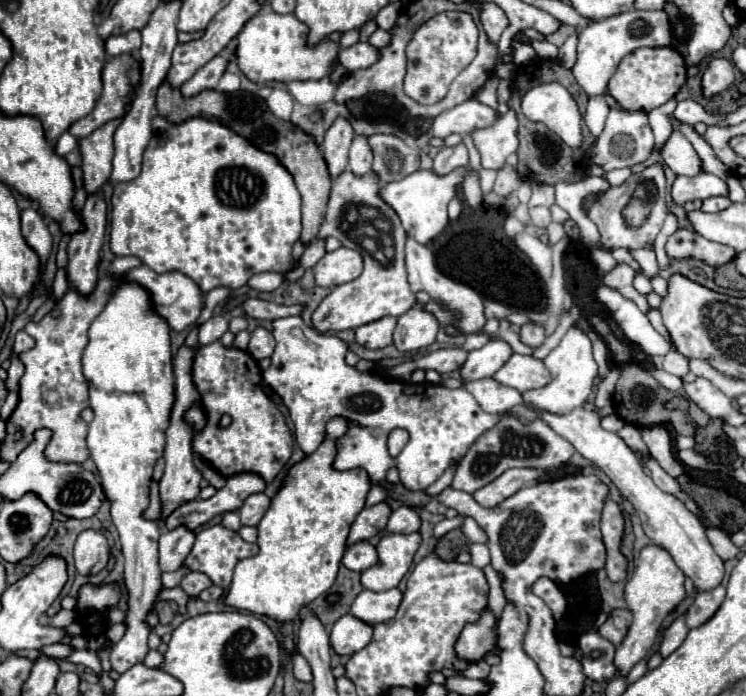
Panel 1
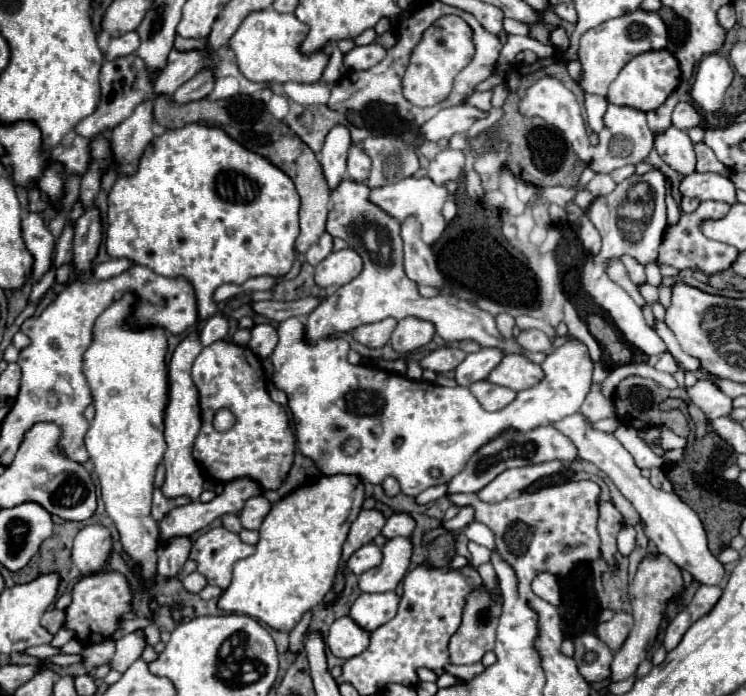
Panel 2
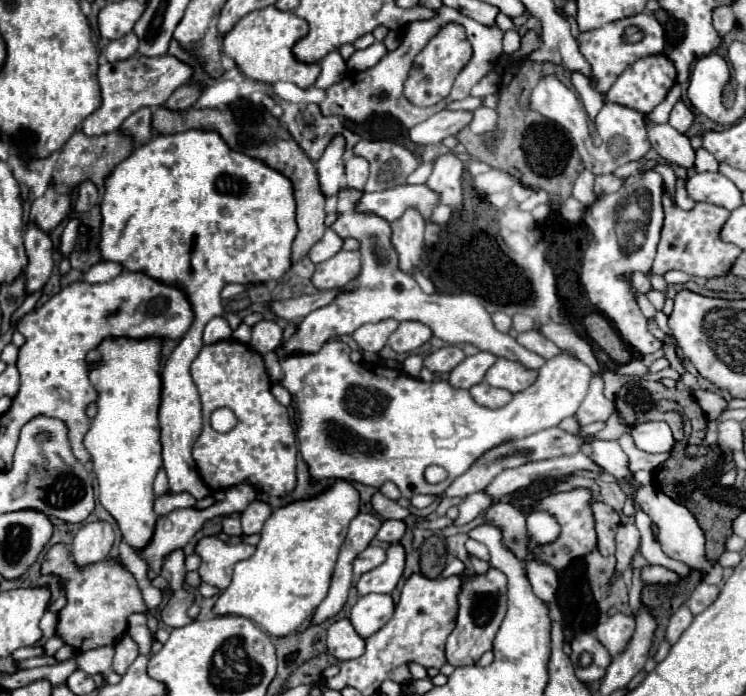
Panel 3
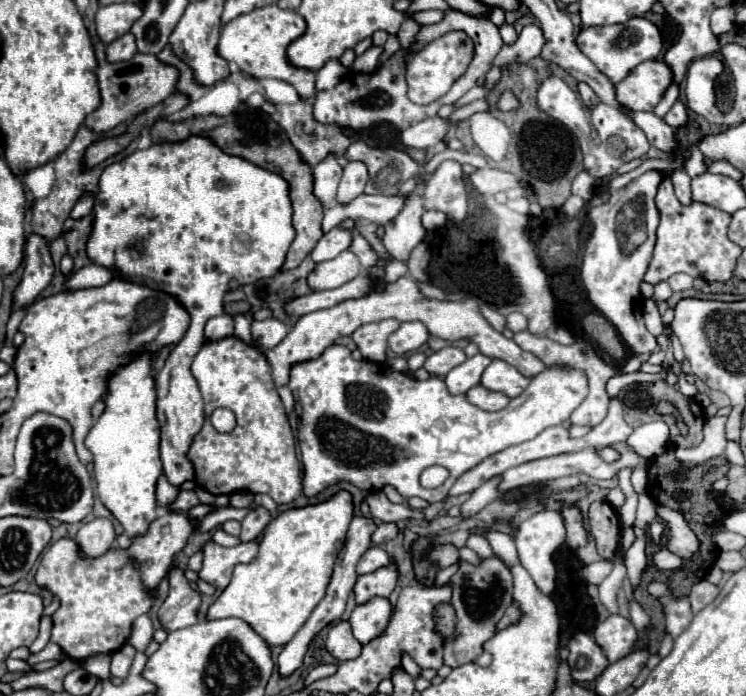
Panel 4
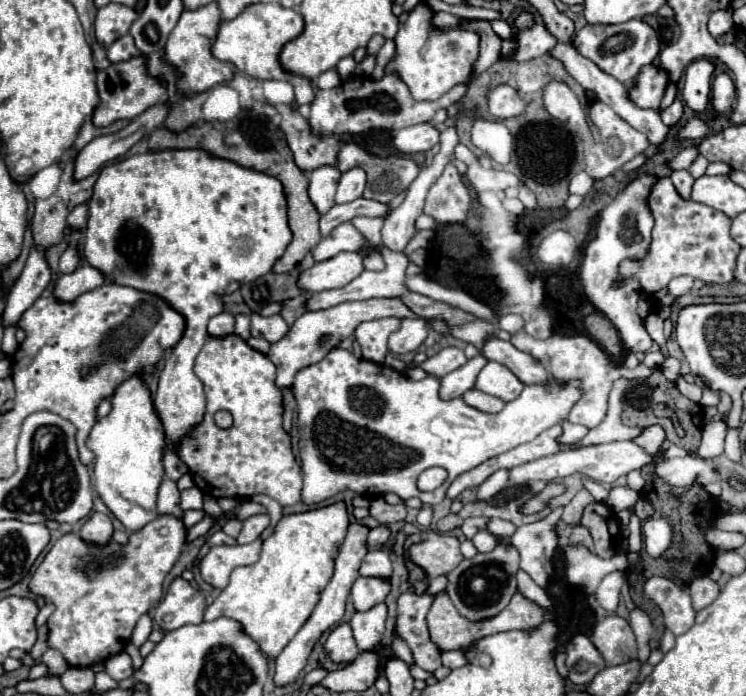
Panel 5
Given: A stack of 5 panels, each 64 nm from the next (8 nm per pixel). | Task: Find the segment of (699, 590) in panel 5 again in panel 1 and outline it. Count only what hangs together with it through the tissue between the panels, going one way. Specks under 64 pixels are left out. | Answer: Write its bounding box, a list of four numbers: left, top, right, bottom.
[686,586,726,628]

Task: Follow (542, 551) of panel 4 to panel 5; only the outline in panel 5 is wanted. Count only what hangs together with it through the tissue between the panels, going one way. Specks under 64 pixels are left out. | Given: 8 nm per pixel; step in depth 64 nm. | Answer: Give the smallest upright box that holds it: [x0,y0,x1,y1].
[512,508,560,588]

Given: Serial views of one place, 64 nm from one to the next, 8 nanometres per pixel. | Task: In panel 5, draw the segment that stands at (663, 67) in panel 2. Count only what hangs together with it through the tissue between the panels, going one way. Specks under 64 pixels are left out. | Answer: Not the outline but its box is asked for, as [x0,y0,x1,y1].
[630,66,668,108]

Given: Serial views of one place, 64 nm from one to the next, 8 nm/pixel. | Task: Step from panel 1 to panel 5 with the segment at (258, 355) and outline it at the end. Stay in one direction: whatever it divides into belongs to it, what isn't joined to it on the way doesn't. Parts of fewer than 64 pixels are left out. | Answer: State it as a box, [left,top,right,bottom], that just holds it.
[252,314,288,342]

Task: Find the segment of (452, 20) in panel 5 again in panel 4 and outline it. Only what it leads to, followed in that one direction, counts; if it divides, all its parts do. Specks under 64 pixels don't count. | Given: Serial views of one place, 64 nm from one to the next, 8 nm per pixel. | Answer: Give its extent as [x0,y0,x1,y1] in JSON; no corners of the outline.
[412,10,444,24]

